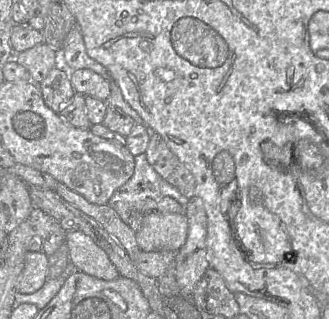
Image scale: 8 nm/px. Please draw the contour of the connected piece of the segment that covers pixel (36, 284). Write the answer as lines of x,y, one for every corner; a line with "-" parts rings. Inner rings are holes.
30,252
25,255
24,267
18,278
17,292
31,294
40,289
47,278
48,257
44,252

